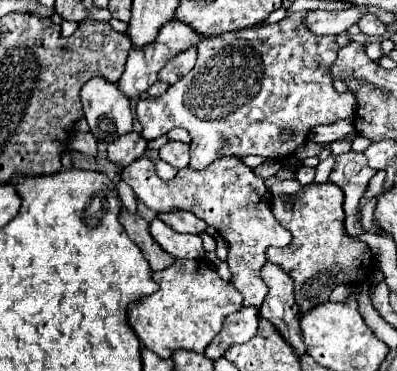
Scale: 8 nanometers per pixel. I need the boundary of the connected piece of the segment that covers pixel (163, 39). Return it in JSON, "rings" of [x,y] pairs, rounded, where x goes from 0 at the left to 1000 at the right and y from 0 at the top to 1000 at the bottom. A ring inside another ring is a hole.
{"rings":[[[443,49],[423,54],[423,59],[403,75],[403,86],[398,86],[398,97],[393,97],[388,113],[358,124],[358,129],[332,129],[332,135],[327,135],[322,167],[317,167],[317,183],[312,183],[307,210],[297,216],[297,232],[307,237],[307,248],[312,248],[322,264],[338,264],[338,259],[348,259],[353,248],[368,248],[368,243],[398,216],[398,194],[408,189],[408,178],[413,178],[423,162],[433,162],[438,151],[448,151],[453,140],[463,140],[463,135],[479,129],[479,124],[499,124],[509,108],[519,108],[519,97],[499,92],[484,70],[474,70],[474,65],[463,65],[463,59],[443,54]]]}

